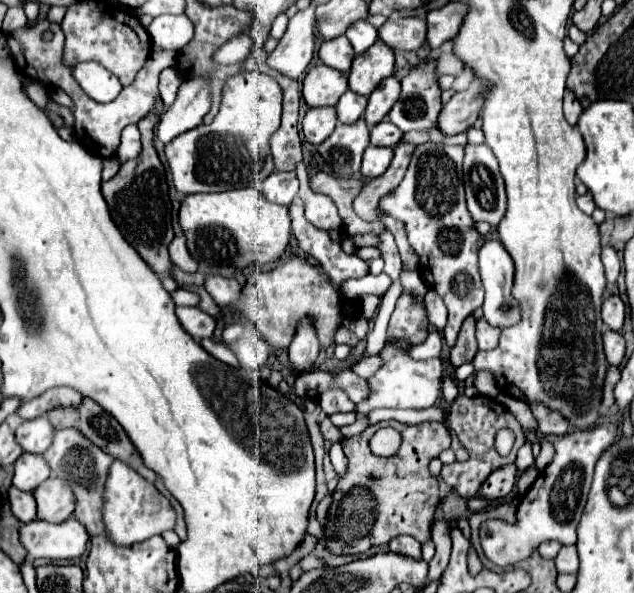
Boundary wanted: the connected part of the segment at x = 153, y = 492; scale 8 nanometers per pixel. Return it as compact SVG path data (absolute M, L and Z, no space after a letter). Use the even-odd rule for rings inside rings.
M115 460L109 470L107 490L105 490L105 506L103 506L103 520L107 526L107 534L115 544L129 546L135 542L143 542L155 534L165 530L173 530L175 526L175 512L169 500L159 494L153 482L139 476L131 466L121 460Z

